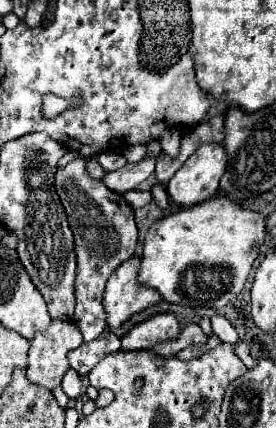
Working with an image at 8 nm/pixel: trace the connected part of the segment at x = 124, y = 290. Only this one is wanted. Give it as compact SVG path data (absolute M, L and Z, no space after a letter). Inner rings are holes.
M135 256L129 262L123 262L111 276L103 294L103 308L107 314L107 328L115 330L127 322L133 314L143 312L149 306L155 306L161 296L157 290L137 286L137 266L141 258Z

